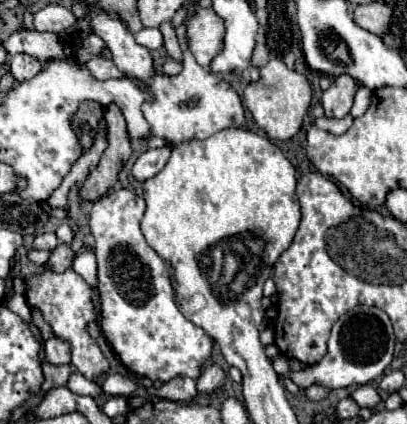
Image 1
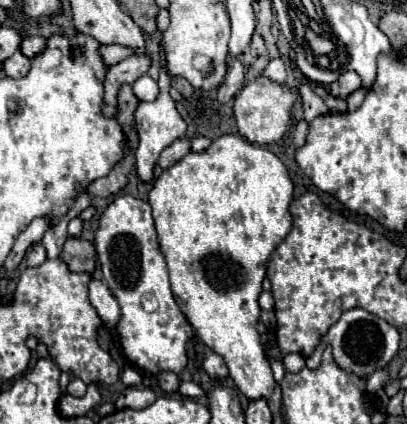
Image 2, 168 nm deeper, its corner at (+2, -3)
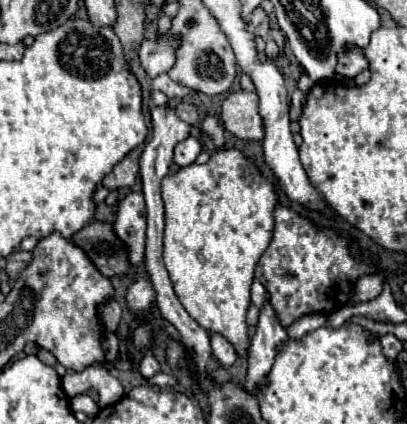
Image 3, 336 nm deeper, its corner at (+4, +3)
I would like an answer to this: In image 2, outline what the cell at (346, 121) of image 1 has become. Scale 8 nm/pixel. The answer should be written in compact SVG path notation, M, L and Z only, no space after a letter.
M297 122L293 129L293 144L295 148L300 148L305 144L307 132L309 132L309 124L307 122Z

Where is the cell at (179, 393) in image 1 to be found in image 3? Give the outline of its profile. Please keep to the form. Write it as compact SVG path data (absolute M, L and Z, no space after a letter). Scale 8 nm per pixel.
M147 352L147 354L143 356L141 364L139 364L139 372L141 372L145 378L151 378L151 376L155 376L159 370L161 370L161 366L159 366L157 358L155 358L151 352Z

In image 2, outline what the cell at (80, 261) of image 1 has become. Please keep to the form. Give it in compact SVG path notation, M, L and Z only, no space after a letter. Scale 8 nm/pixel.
M93 280L89 284L89 294L91 294L91 304L93 308L97 310L99 318L103 320L103 324L107 328L115 328L117 322L119 322L119 316L121 316L121 310L119 310L119 304L117 300L113 298L113 294L109 292L109 288L99 282L99 280Z

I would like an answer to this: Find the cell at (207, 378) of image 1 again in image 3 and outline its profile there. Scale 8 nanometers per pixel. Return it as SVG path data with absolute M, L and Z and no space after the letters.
M213 334L211 336L211 350L213 350L213 356L215 360L223 366L223 368L229 368L235 360L237 360L237 354L233 350L233 346L219 334Z

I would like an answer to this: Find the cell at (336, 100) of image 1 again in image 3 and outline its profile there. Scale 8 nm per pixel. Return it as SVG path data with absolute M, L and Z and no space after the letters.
M347 50L345 54L341 54L339 64L337 64L337 74L345 76L345 78L355 78L361 70L365 70L369 66L369 62L363 56L363 50Z

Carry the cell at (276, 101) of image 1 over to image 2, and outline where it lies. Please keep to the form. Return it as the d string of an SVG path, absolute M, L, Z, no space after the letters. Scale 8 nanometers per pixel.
M259 76L257 80L249 82L237 96L233 102L233 114L235 114L235 122L237 122L237 130L239 134L259 146L265 144L273 144L277 140L281 140L281 136L287 132L289 128L289 110L295 102L295 94L291 90L287 90L285 86L271 82L263 76Z

